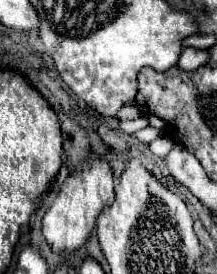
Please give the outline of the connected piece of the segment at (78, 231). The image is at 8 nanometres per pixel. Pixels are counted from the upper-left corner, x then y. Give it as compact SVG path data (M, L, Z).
M90 157L82 169L74 171L72 177L68 177L52 203L52 207L46 211L42 219L42 233L54 253L64 253L72 255L74 251L86 247L88 239L92 237L96 229L98 215L108 209L114 201L114 179L112 179L112 169L108 161Z

